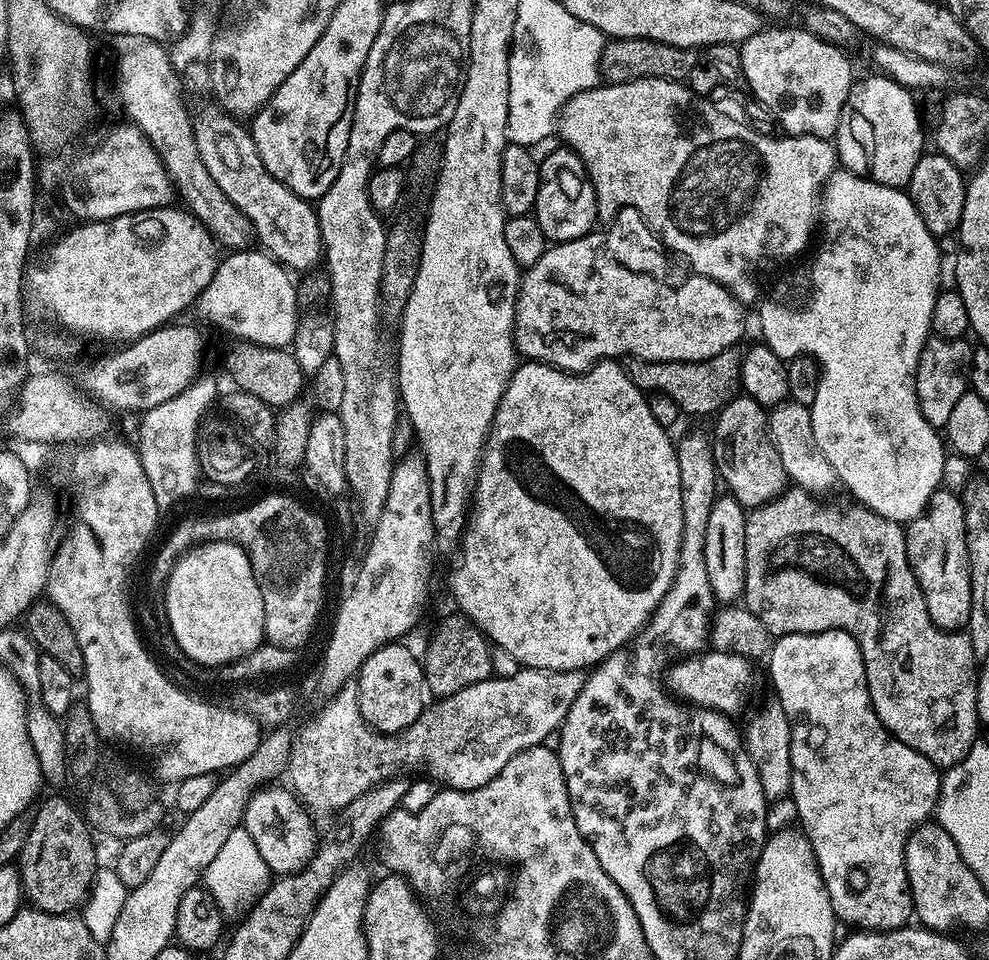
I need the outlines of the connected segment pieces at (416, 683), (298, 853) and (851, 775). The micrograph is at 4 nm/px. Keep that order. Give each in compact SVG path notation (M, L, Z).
M404 642L384 644L362 662L354 680L356 697L362 718L381 734L404 732L429 707L430 693L424 677L423 663Z
M264 786L249 797L242 826L250 838L254 838L254 846L258 846L262 862L266 862L273 874L296 872L310 862L318 843L318 832L312 829L312 818L291 787L272 787L276 786Z
M795 632L779 637L771 645L767 660L775 699L785 711L792 732L790 799L797 806L799 827L812 844L837 921L878 932L905 927L914 916L904 861L906 842L920 824L933 819L940 802L941 773L918 750L894 739L882 726L870 702L862 650L849 632Z

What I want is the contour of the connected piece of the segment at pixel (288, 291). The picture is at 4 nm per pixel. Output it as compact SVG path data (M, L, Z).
M232 250L225 256L228 257L217 263L214 278L210 278L199 298L201 314L237 341L287 349L298 329L296 284L289 269L263 250Z

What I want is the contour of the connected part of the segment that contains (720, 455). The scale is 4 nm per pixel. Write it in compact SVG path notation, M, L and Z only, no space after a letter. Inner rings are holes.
M738 394L725 408L715 413L716 425L710 428L714 462L719 479L745 510L770 502L789 487L790 481L768 436L768 412L754 398Z

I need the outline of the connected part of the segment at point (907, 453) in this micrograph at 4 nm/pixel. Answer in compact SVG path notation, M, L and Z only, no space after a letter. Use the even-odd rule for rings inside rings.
M838 170L833 173L833 176L829 180L828 184L825 185L825 190L822 194L822 232L824 228L824 241L820 244L820 249L816 252L816 257L813 258L812 264L808 264L805 268L800 268L797 270L793 276L788 276L785 280L780 280L776 284L776 289L772 293L765 295L763 299L759 301L758 309L760 308L760 332L762 335L763 343L767 344L770 350L774 350L774 354L778 354L781 360L785 362L791 362L793 359L799 356L810 356L816 363L819 365L819 379L816 380L816 393L814 394L814 400L810 405L812 409L812 421L814 422L814 442L818 442L818 450L822 450L822 454L826 454L826 462L830 462L830 466L834 470L836 475L836 480L839 481L841 485L846 489L850 484L850 488L856 488L856 492L860 492L860 501L859 503L865 504L870 510L876 511L877 508L880 510L878 514L884 515L885 512L888 512L888 518L891 516L909 516L910 519L914 519L912 512L916 512L916 508L919 508L921 511L924 511L927 508L928 503L930 502L931 496L928 495L928 492L931 492L932 495L936 493L936 489L932 487L932 484L936 485L937 488L941 487L941 484L936 481L936 476L942 479L942 468L940 466L940 454L946 450L945 441L942 440L939 444L936 444L936 439L941 436L941 433L938 431L937 434L932 436L934 432L928 432L928 427L930 427L930 422L924 424L926 418L920 420L920 417L923 416L922 410L916 412L916 408L920 405L918 402L918 394L912 396L912 392L916 389L916 371L918 370L918 358L922 354L922 346L927 342L928 337L931 333L932 327L930 326L930 314L934 314L934 302L936 301L936 296L942 290L942 283L940 284L940 248L938 245L937 237L934 237L930 234L930 230L926 230L926 222L922 222L922 218L918 218L918 210L914 206L914 202L911 198L908 197L907 191L891 188L890 186L882 186L878 182L873 180L867 180L865 176L856 176L854 173L847 170Z

